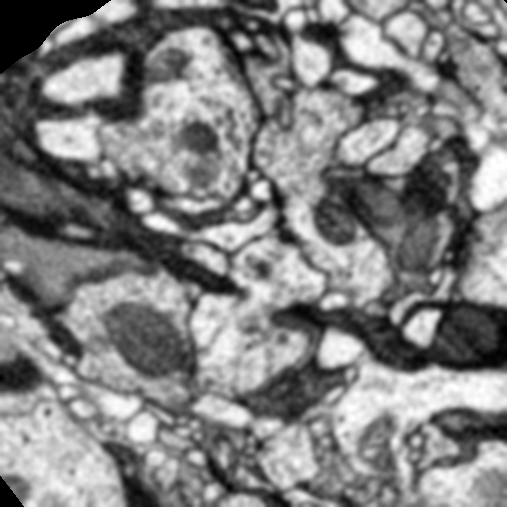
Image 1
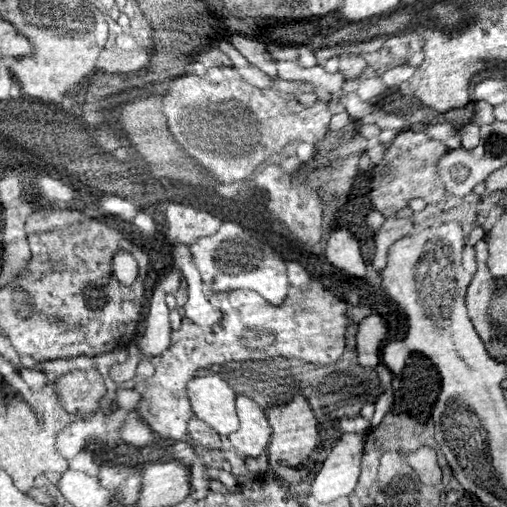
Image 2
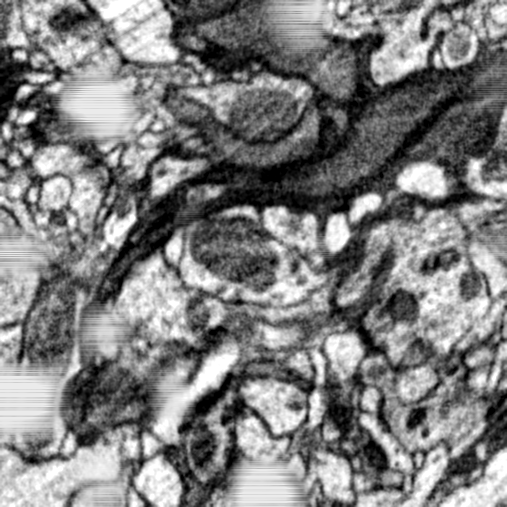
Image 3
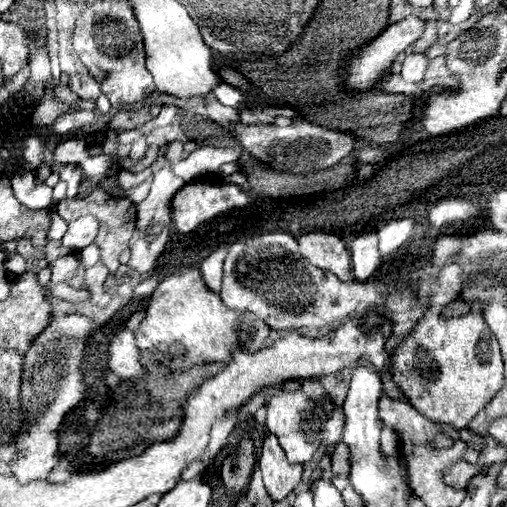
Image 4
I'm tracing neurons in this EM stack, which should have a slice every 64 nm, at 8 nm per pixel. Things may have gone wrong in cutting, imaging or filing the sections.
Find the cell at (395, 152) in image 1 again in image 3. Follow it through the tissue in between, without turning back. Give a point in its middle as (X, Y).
(252, 437)

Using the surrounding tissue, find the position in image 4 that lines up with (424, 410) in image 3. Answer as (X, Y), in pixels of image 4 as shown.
(449, 469)

